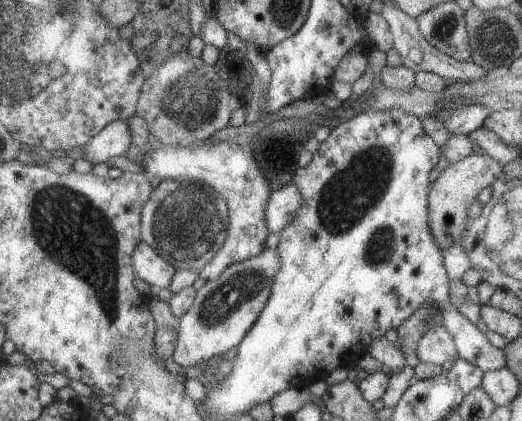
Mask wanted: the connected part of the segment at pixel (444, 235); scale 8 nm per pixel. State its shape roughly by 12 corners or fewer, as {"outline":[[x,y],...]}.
{"outline":[[474,152],[440,171],[427,223],[441,251],[457,244],[468,207],[501,173]]}

